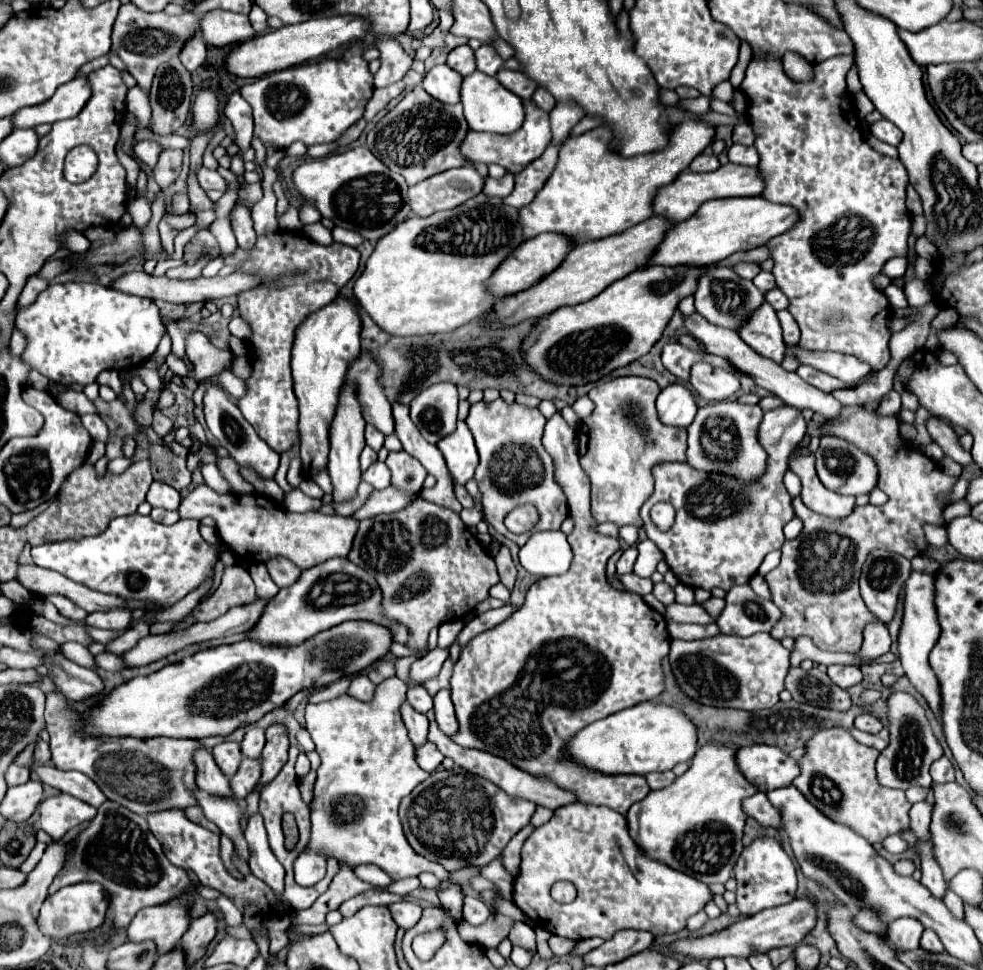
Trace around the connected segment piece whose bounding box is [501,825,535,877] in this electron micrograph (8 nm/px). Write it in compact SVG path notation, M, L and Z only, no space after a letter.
M533 825L523 827L523 829L507 843L507 847L505 847L503 853L501 853L501 863L503 863L503 867L505 867L513 877L519 873L519 861L521 861L519 853L521 853L521 847L523 847L525 839L533 833L533 829L535 829Z

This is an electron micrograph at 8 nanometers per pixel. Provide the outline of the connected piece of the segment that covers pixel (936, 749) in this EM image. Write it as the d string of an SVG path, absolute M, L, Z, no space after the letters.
M891 691L887 699L887 729L891 733L891 743L881 751L877 759L877 779L885 787L909 789L913 785L931 787L929 767L935 759L943 755L943 749L933 735L925 709L907 691Z

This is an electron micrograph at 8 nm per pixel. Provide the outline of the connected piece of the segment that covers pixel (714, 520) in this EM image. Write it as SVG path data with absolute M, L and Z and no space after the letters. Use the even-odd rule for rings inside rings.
M781 405L767 411L759 425L759 443L769 455L769 465L763 479L753 485L727 475L703 473L687 463L661 463L653 469L655 493L641 507L643 529L663 551L665 561L681 583L707 591L713 587L729 591L733 585L747 583L767 553L783 547L783 525L795 517L791 497L783 485L783 473L791 451L803 441L805 433L803 409ZM659 501L671 503L677 511L675 525L667 533L659 531L649 519L649 509Z

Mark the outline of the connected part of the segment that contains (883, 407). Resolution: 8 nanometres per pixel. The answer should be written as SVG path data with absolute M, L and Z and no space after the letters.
M891 389L891 391L883 397L881 405L877 407L877 413L879 413L879 415L897 415L899 409L901 409L901 393L899 393L897 389Z

